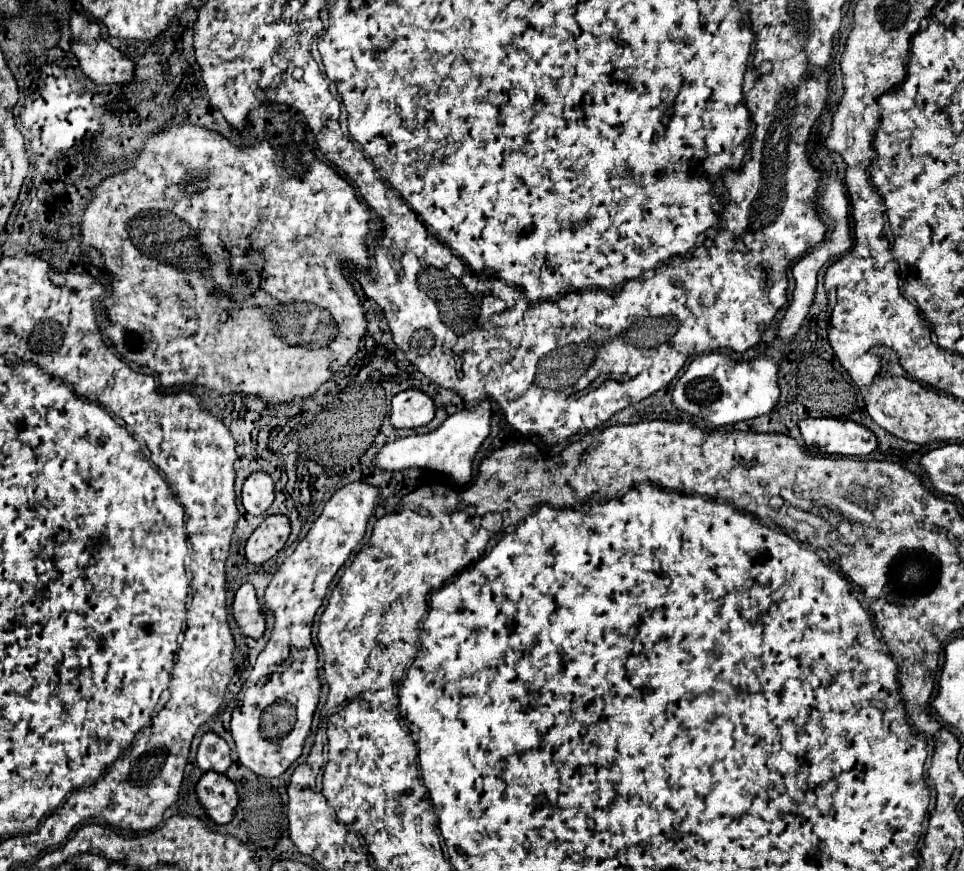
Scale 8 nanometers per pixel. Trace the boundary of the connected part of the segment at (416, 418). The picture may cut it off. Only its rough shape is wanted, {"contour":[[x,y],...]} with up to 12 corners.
{"contour":[[410,388],[392,398],[394,428],[420,428],[434,418],[434,400]]}

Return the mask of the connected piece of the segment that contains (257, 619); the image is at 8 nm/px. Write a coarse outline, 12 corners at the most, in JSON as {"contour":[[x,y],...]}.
{"contour":[[238,588],[232,612],[246,636],[258,640],[266,618],[256,590]]}

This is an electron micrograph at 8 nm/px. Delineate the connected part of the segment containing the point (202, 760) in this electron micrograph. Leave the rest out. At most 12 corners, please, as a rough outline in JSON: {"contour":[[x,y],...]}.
{"contour":[[206,732],[196,762],[202,772],[226,772],[232,764],[224,738]]}

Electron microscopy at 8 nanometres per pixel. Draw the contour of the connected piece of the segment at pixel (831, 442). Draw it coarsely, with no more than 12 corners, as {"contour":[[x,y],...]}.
{"contour":[[806,418],[806,446],[868,456],[876,436],[852,420]]}

